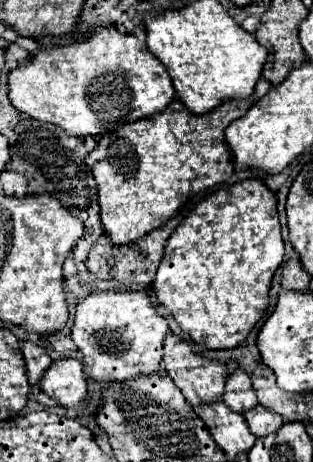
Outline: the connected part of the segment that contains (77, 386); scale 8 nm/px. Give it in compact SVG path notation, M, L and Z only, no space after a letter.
M60 359L44 373L42 391L66 409L78 409L88 403L88 383L82 373L82 363L76 359Z

